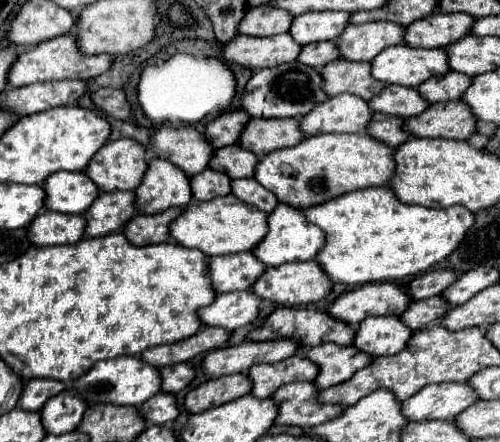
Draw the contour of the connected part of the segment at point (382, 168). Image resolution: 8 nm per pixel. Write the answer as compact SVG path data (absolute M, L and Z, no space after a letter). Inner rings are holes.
M368 134L308 136L296 146L274 150L262 156L254 168L254 180L270 190L278 202L294 208L308 208L352 190L386 186L394 172L392 154L392 148L370 138ZM282 166L290 166L292 174L286 176Z

